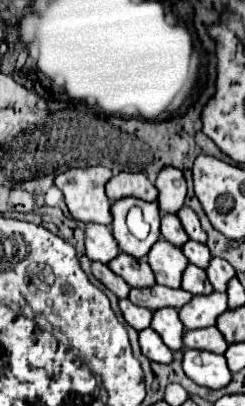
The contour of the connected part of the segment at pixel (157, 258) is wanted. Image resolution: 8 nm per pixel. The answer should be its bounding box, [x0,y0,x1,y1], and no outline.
[147,239,187,287]

